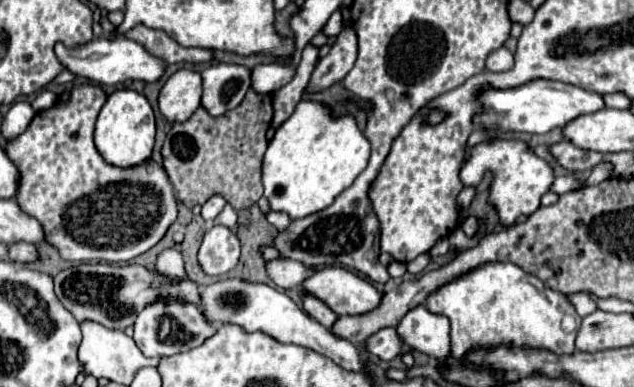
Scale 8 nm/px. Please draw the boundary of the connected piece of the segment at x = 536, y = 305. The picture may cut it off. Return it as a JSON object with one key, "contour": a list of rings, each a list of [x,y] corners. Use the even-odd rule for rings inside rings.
{"contour":[[[486,263],[470,271],[430,295],[426,299],[426,309],[434,315],[446,315],[450,319],[452,355],[472,369],[480,369],[480,365],[466,361],[470,351],[500,345],[572,355],[576,351],[574,339],[582,321],[566,295],[552,291],[536,275],[526,273],[514,263]],[[568,317],[574,319],[572,327],[564,323]]]}

